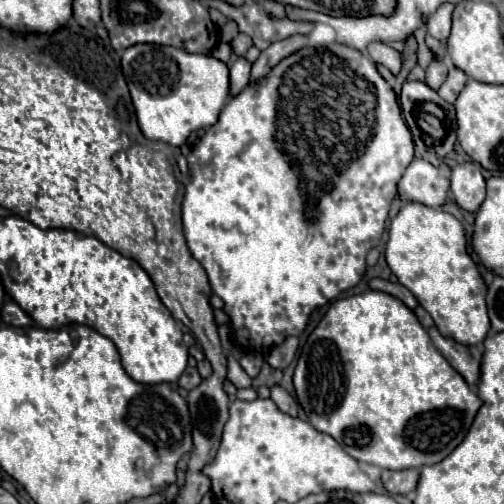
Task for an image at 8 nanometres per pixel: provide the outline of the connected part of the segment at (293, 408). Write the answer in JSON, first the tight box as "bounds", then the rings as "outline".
{"bounds":[270,385,298,417],"outline":[[[276,385],[276,387],[272,387],[270,389],[272,391],[272,401],[276,403],[276,407],[282,411],[282,413],[286,413],[286,415],[290,415],[290,417],[298,417],[298,403],[294,401],[294,397],[286,391],[286,389],[282,389],[280,385]]]}

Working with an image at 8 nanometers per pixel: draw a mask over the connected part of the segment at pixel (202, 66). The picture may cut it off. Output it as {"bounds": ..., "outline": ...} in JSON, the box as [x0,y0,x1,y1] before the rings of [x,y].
{"bounds":[122,43,230,147],"outline":[[[138,43],[124,51],[122,73],[126,77],[140,129],[146,139],[180,147],[192,131],[216,123],[230,97],[230,69],[224,61],[188,53],[178,47]]]}

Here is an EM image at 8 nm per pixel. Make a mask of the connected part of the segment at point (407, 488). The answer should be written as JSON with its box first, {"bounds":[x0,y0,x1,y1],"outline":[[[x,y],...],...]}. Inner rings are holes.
{"bounds":[382,469,420,495],"outline":[[[408,469],[408,471],[384,471],[382,473],[382,483],[388,493],[392,495],[408,495],[418,487],[420,471],[418,469]]]}

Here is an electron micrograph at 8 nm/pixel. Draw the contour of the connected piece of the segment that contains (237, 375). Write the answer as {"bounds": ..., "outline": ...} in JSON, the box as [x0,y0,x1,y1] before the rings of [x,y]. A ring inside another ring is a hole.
{"bounds":[228,355,252,389],"outline":[[[228,355],[228,379],[230,379],[238,389],[252,387],[250,375],[238,365],[238,361],[236,361],[232,355]]]}

